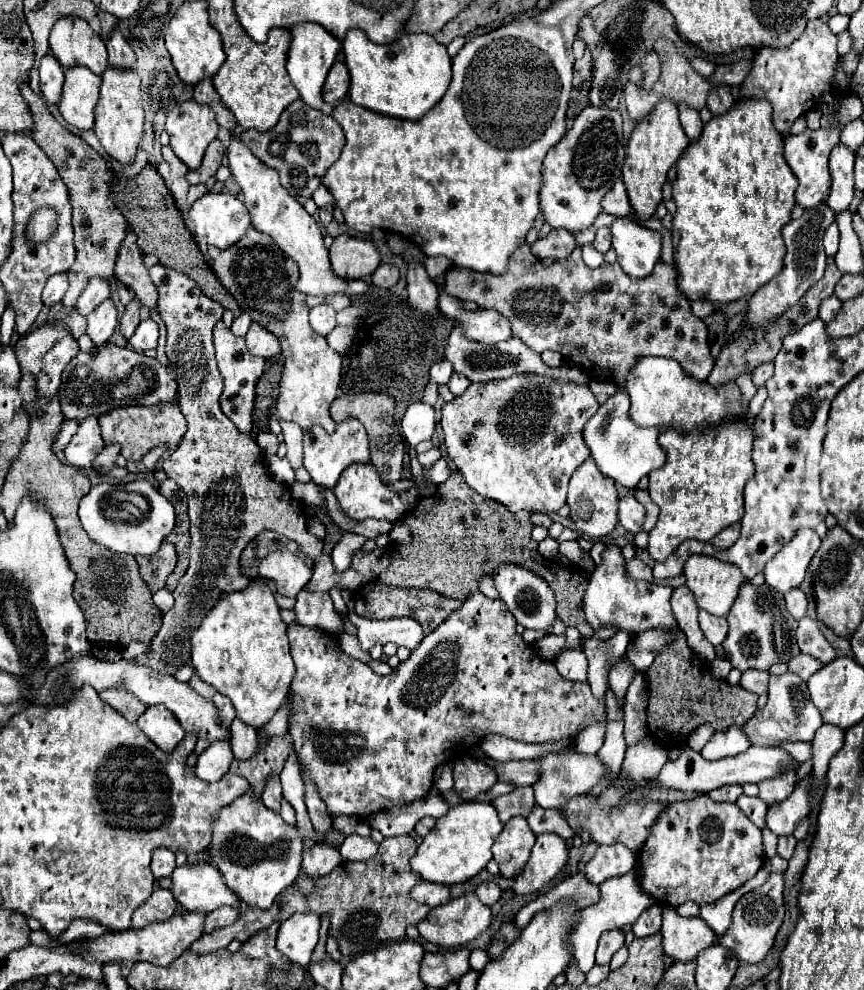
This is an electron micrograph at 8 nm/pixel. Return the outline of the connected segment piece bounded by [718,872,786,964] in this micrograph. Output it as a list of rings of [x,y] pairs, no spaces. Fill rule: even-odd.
[[[776,872],[776,874],[770,874],[770,878],[760,888],[744,894],[734,906],[734,916],[732,916],[730,928],[718,936],[718,942],[722,946],[726,946],[728,950],[732,950],[746,964],[762,962],[766,958],[768,950],[772,948],[774,936],[784,920],[786,908],[784,908],[782,890],[784,890],[784,878],[780,872]]]

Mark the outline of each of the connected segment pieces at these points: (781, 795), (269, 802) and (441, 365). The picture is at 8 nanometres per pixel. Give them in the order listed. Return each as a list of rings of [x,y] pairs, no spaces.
[[[794,768],[794,772],[786,772],[786,776],[778,776],[774,780],[762,780],[762,784],[758,784],[758,788],[760,788],[758,796],[762,800],[766,800],[768,806],[786,800],[792,794],[792,790],[794,790],[796,770],[798,768]]]
[[[272,774],[272,776],[268,776],[268,782],[266,782],[266,786],[264,786],[262,800],[264,800],[264,804],[266,804],[270,810],[280,812],[280,798],[282,798],[280,774]]]
[[[446,360],[436,362],[436,364],[430,368],[430,380],[436,382],[436,384],[448,384],[452,372],[454,372],[454,370],[452,370],[452,366],[450,366]]]

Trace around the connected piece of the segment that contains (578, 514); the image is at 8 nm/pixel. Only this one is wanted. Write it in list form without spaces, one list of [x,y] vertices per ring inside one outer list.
[[[588,458],[586,462],[582,462],[574,472],[574,476],[570,478],[568,506],[570,506],[570,520],[576,524],[578,532],[598,538],[614,530],[618,522],[618,492],[614,482],[598,470],[594,458]]]

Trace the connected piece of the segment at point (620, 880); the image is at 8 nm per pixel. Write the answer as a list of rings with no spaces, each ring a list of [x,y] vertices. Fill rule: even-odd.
[[[632,870],[624,876],[614,876],[610,880],[604,880],[598,888],[600,888],[598,904],[592,904],[592,906],[586,906],[580,910],[580,916],[574,924],[574,928],[570,928],[570,936],[568,936],[568,948],[570,948],[572,960],[574,960],[576,968],[584,974],[588,974],[588,970],[594,966],[594,954],[596,954],[600,934],[604,930],[632,926],[636,922],[636,918],[642,914],[642,910],[646,910],[648,906],[654,904],[654,898],[646,896],[646,892],[642,892],[642,888],[638,884],[638,870]]]

